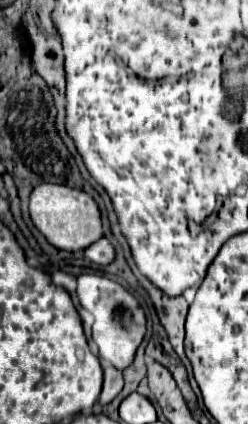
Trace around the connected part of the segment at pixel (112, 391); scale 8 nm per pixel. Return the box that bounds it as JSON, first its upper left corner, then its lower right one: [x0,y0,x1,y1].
[100,364,124,406]

